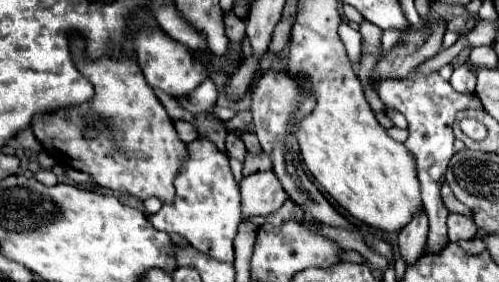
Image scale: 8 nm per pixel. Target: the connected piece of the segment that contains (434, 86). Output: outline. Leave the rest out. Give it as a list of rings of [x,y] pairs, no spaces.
[[[415,70],[407,80],[379,82],[377,94],[385,106],[391,106],[391,108],[403,112],[407,122],[409,122],[409,138],[407,138],[405,146],[417,160],[423,204],[425,204],[425,212],[429,218],[429,236],[427,236],[425,252],[427,254],[441,254],[443,248],[449,244],[449,238],[447,238],[449,210],[445,208],[439,190],[441,190],[441,182],[445,178],[447,164],[449,164],[451,156],[455,154],[455,150],[453,150],[453,142],[455,142],[453,120],[455,120],[455,114],[459,110],[467,110],[467,108],[483,110],[483,106],[481,106],[479,98],[475,98],[475,94],[455,92],[453,86],[449,82],[445,82],[439,74],[421,76]]]

